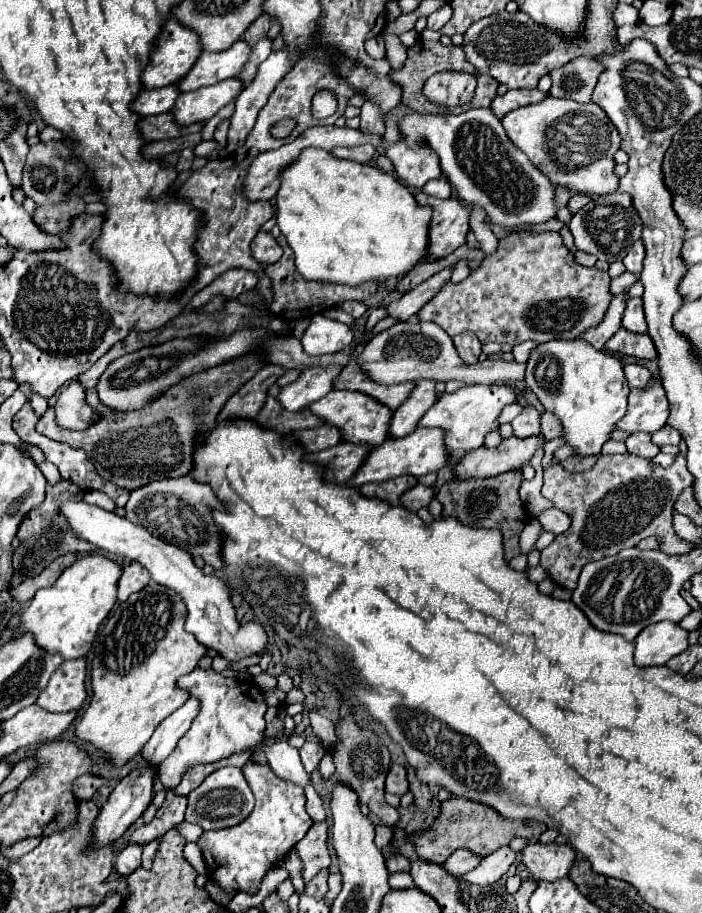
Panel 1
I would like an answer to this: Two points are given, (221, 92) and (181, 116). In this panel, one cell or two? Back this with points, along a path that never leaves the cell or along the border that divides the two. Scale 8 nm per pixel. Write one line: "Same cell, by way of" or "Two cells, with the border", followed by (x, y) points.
Same cell, by way of (202, 101)

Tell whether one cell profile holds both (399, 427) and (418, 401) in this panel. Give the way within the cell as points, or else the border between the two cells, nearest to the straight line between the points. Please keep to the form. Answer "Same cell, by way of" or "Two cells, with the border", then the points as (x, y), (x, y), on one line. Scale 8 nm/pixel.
Same cell, by way of (414, 417)

